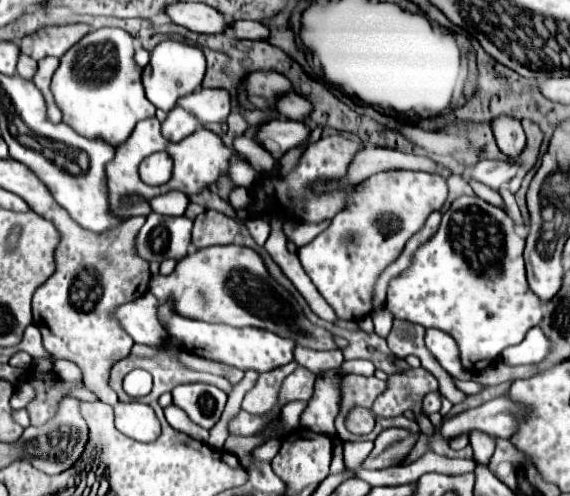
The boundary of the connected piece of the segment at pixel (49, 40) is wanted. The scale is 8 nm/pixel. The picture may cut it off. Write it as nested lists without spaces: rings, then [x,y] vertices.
[[[84,23],[42,27],[36,33],[22,37],[20,49],[22,49],[22,53],[30,55],[36,61],[42,57],[48,57],[48,55],[62,57],[72,45],[76,45],[90,31],[92,31],[92,27],[84,25]]]

